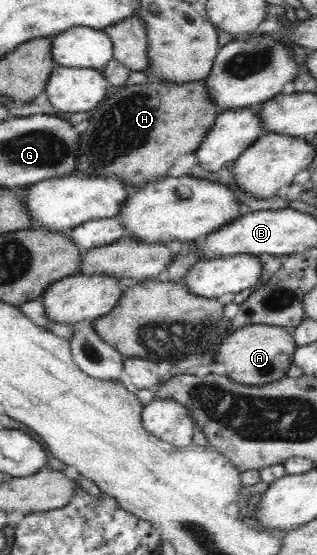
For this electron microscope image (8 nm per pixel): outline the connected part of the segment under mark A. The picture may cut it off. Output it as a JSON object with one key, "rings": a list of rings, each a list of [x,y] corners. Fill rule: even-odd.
{"rings":[[[245,325],[222,340],[214,360],[224,367],[224,375],[234,382],[246,386],[267,385],[287,376],[287,370],[293,364],[292,357],[296,347],[294,336],[283,327]]]}

